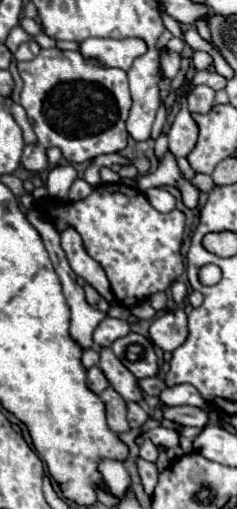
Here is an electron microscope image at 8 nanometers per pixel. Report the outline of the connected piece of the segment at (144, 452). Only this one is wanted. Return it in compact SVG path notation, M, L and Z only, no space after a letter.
M144 440L144 444L140 446L140 458L144 458L144 460L148 460L148 462L156 462L156 458L158 458L158 448L150 442L150 440Z

